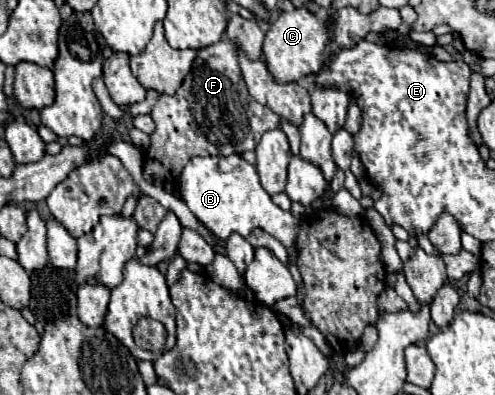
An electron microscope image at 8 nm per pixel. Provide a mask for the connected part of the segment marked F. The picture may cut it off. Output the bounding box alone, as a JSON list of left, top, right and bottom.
[143,40,281,190]

